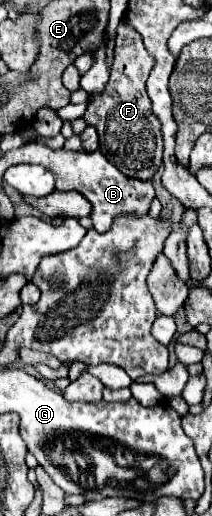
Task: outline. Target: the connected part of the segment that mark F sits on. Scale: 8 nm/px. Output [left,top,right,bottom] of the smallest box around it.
[83,18,161,180]

